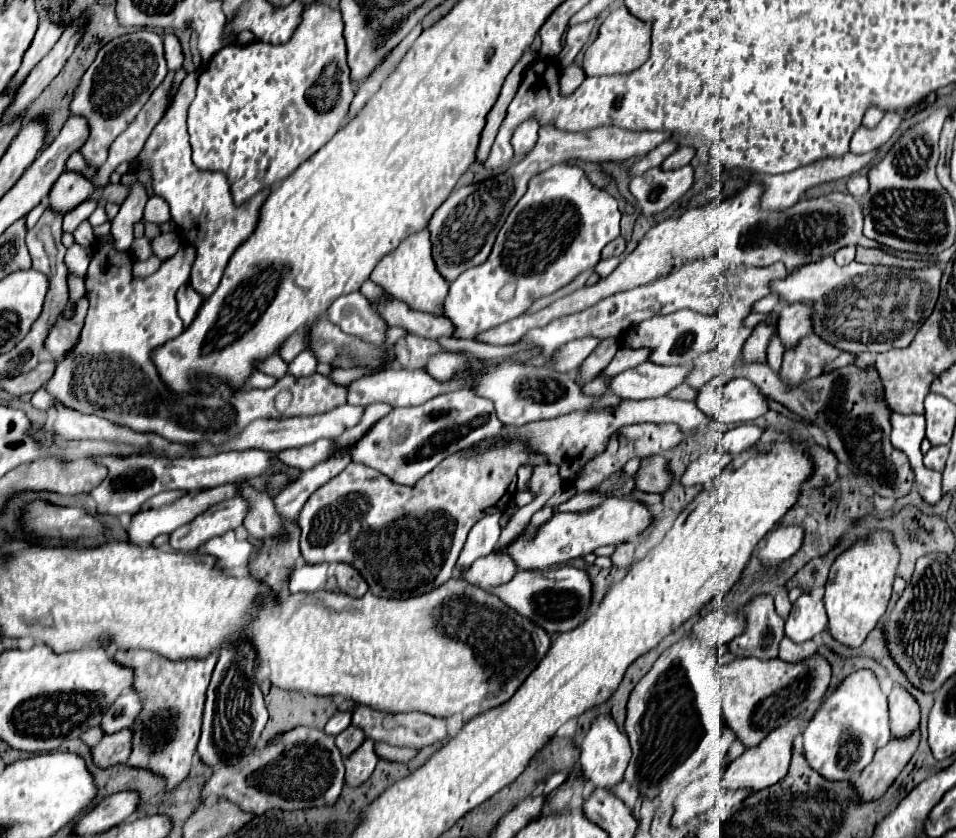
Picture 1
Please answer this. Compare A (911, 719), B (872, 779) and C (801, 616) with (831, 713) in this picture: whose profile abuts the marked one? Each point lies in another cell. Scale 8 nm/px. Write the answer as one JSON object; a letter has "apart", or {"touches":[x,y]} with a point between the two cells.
{"A":{"touches":[889,716]},"B":{"touches":[871,760]},"C":"apart"}

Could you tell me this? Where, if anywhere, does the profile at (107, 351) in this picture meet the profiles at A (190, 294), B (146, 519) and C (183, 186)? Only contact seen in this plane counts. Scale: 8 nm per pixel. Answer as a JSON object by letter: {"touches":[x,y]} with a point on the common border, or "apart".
{"A":{"touches":[177,305]},"B":"apart","C":{"touches":[194,259]}}

